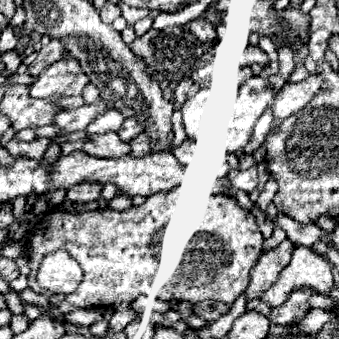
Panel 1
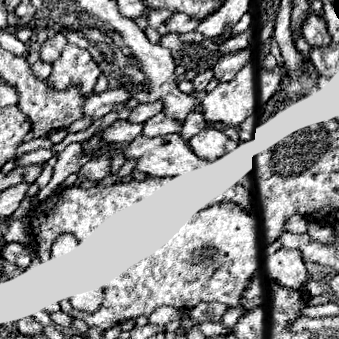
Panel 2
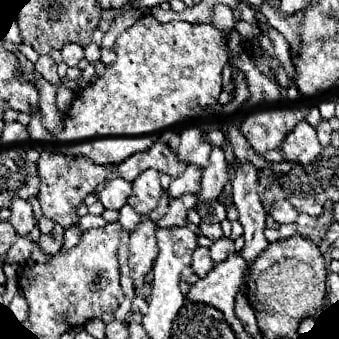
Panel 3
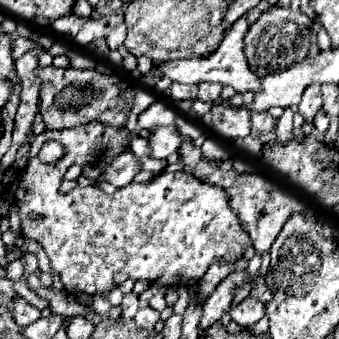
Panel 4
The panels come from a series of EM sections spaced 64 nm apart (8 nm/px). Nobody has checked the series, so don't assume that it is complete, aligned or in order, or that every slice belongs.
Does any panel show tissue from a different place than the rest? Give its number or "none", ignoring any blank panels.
none

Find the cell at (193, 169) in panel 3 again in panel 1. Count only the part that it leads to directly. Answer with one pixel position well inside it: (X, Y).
(139, 146)

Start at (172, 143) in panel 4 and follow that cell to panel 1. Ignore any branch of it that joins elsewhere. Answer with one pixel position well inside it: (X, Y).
(108, 145)

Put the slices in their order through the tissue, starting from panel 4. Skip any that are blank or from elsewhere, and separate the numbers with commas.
4, 3, 2, 1

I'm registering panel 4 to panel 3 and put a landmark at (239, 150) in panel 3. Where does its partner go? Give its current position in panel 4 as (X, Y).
(127, 105)

